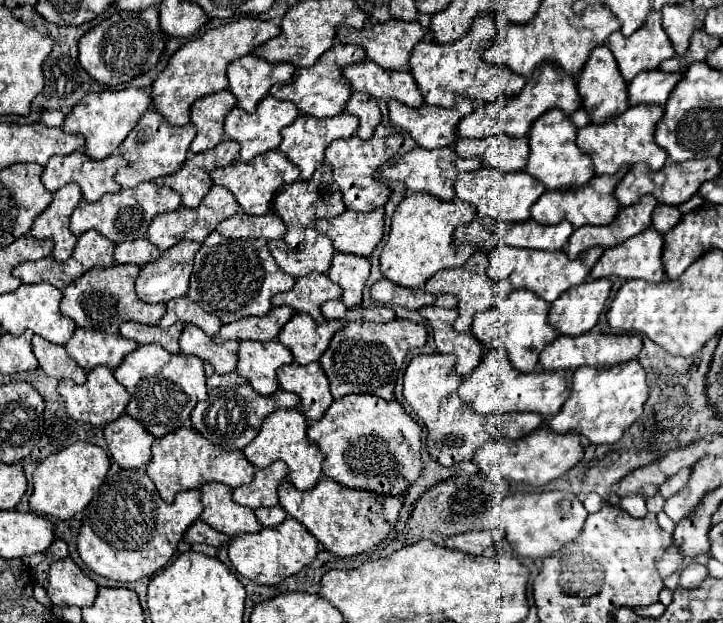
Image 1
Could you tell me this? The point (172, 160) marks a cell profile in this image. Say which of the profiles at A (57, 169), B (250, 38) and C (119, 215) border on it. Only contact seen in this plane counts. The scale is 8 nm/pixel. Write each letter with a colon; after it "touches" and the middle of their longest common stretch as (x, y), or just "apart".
A: touches (120, 168)
B: touches (167, 119)
C: touches (138, 184)

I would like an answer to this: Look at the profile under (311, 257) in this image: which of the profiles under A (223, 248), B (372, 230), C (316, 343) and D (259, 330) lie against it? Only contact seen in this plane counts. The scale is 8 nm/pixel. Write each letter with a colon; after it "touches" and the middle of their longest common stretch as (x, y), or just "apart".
A: touches (287, 272)
B: touches (326, 235)
C: apart
D: apart

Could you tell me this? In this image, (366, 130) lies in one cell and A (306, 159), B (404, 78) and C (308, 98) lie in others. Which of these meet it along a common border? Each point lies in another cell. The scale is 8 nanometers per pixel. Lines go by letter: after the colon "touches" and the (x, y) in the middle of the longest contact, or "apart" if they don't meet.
A: touches (357, 118)
B: touches (366, 92)
C: touches (347, 101)

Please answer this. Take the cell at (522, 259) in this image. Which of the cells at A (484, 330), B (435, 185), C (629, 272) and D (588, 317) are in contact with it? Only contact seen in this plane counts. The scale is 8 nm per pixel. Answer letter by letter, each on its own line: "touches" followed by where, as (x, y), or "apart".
A: touches (534, 293)
B: apart
C: touches (595, 263)
D: touches (569, 288)

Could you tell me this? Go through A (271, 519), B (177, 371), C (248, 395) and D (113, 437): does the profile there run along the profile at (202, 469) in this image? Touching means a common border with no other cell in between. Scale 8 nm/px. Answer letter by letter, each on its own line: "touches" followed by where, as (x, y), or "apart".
A: apart
B: touches (172, 430)
C: touches (212, 442)
D: touches (151, 452)

